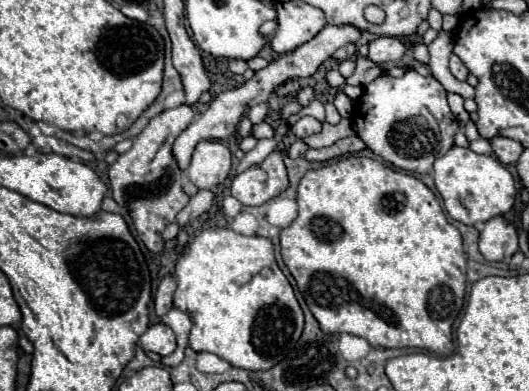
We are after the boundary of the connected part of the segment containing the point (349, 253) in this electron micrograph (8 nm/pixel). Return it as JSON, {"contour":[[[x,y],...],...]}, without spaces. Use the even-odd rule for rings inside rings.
{"contour":[[[347,156],[319,170],[309,170],[299,182],[297,204],[299,204],[299,216],[293,220],[293,224],[281,230],[281,256],[291,276],[295,278],[297,288],[303,294],[309,310],[313,312],[315,320],[321,324],[323,332],[329,332],[329,334],[347,332],[353,336],[361,336],[371,346],[377,346],[377,348],[425,348],[439,356],[449,356],[453,352],[453,322],[459,316],[463,308],[463,298],[465,298],[467,260],[463,252],[463,238],[459,230],[447,222],[437,196],[421,180],[417,180],[411,174],[387,168],[385,164],[373,158]]]}

